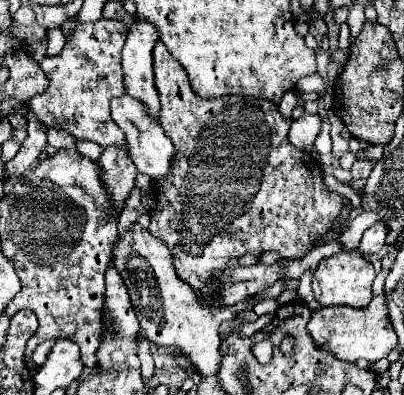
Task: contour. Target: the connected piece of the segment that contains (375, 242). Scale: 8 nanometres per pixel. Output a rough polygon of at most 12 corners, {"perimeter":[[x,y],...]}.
{"perimeter":[[374,223],[364,231],[356,251],[374,255],[382,249],[388,225]]}

